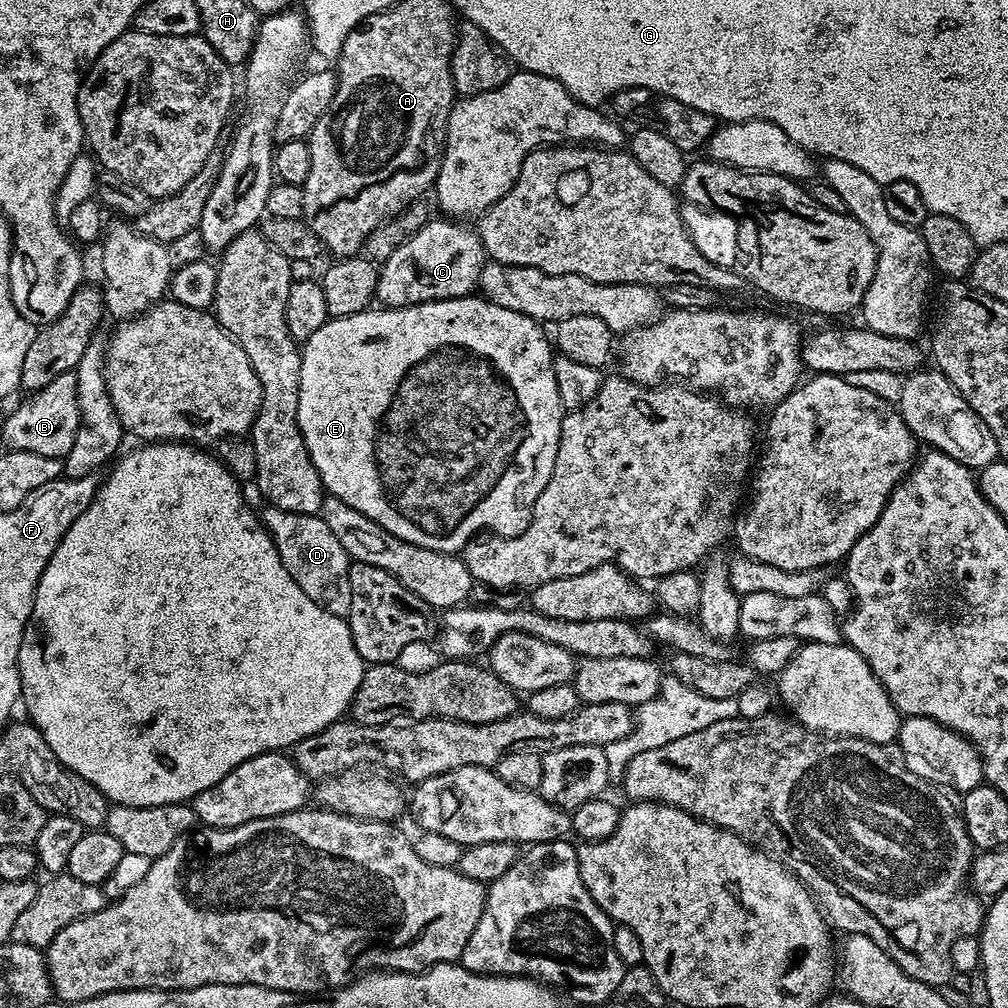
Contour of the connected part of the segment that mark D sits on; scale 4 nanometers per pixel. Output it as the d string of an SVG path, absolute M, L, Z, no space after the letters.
M271 506L265 509L265 512L262 512L264 528L276 543L282 566L286 566L294 582L302 586L306 598L310 598L310 602L318 602L318 606L322 606L322 610L330 614L347 617L350 610L350 557L342 542L334 538L330 526L326 526L326 522L318 514L294 514Z

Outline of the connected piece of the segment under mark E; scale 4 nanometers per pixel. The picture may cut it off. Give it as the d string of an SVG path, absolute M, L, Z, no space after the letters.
M476 294L454 298L453 300L427 301L424 304L410 305L408 308L372 306L358 314L329 318L321 328L314 330L314 334L310 334L308 340L303 341L300 358L300 381L298 382L298 414L296 415L298 426L302 430L302 438L306 442L306 450L318 470L327 495L342 498L342 502L346 502L346 506L354 506L354 510L366 514L366 518L378 522L378 526L390 530L390 534L394 534L406 542L414 542L414 546L426 546L430 550L438 550L439 552L459 553L476 535L483 533L485 530L491 530L499 537L522 534L522 530L526 530L526 526L532 521L534 502L538 502L542 490L546 490L546 482L550 482L552 471L554 470L554 462L558 454L558 446L560 445L562 405L558 394L558 382L554 378L554 366L552 365L554 348L550 343L549 337L547 340L544 337L543 330L540 328L543 327L537 321L531 320L526 314L518 314L514 310L506 310L502 306L492 304L489 300L483 299Z

